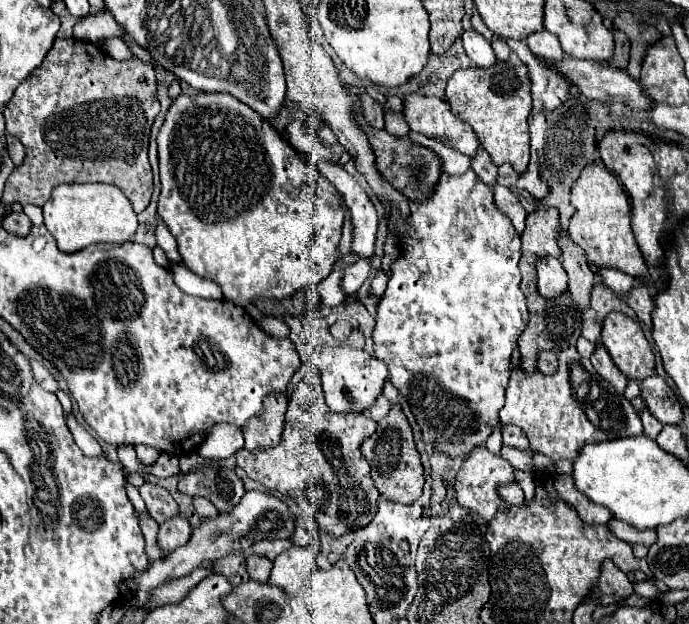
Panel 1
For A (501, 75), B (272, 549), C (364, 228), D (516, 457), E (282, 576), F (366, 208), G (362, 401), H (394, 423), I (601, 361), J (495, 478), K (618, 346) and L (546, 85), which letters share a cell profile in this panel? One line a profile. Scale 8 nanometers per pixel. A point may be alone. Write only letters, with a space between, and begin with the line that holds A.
A
B
C F
D
E
G
H
I
J
K
L

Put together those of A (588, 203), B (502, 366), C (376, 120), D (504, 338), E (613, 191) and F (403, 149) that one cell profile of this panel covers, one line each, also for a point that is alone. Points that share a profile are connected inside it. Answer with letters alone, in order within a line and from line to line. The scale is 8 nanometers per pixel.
A E
B D
C
F

